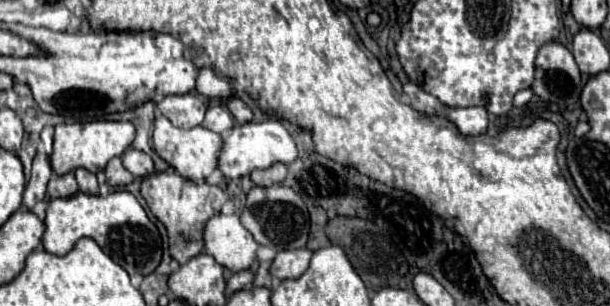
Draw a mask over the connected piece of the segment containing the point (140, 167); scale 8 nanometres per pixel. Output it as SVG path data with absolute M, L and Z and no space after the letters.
M128 148L122 156L124 160L124 168L128 172L132 172L132 176L138 176L138 178L146 178L146 176L152 176L156 170L154 170L154 164L152 164L152 158L140 150L134 150L134 148Z

